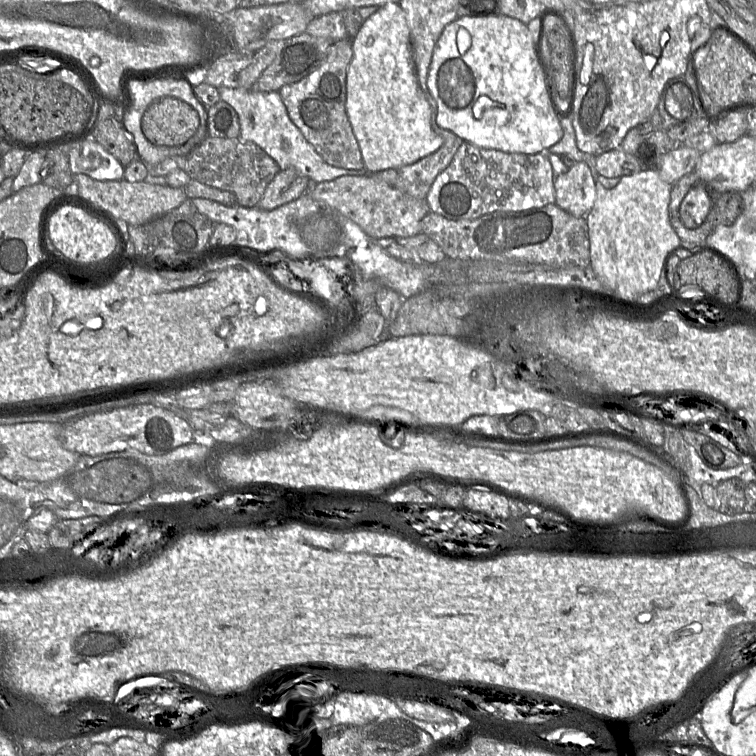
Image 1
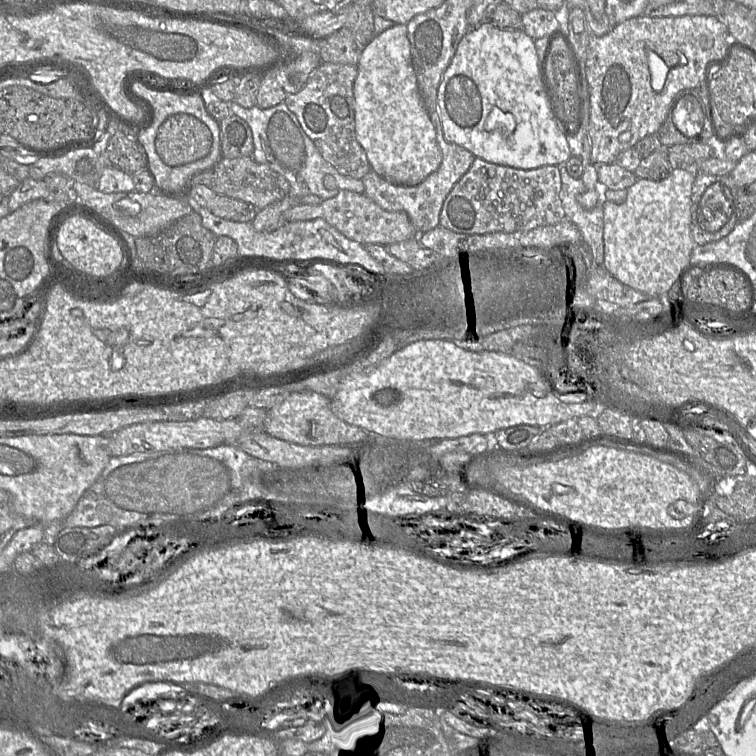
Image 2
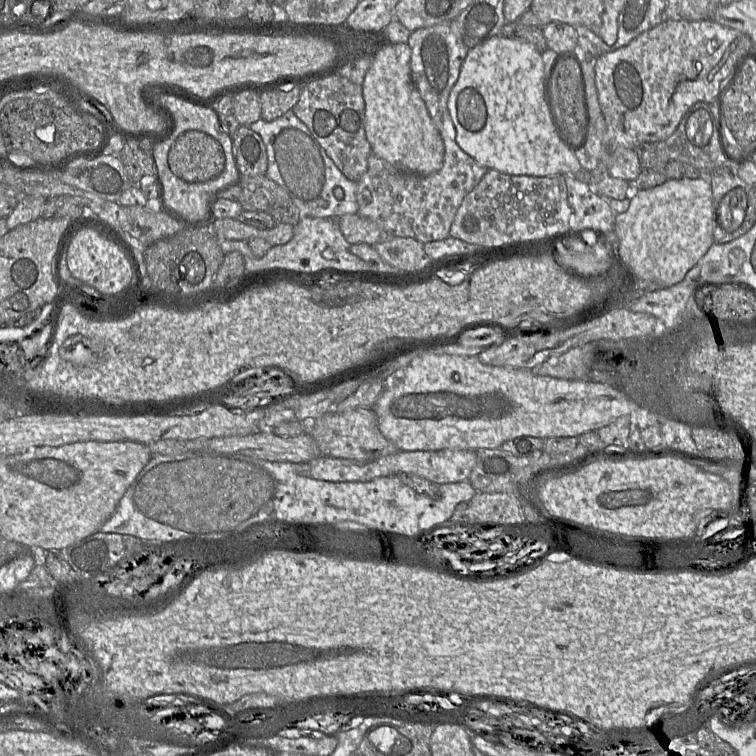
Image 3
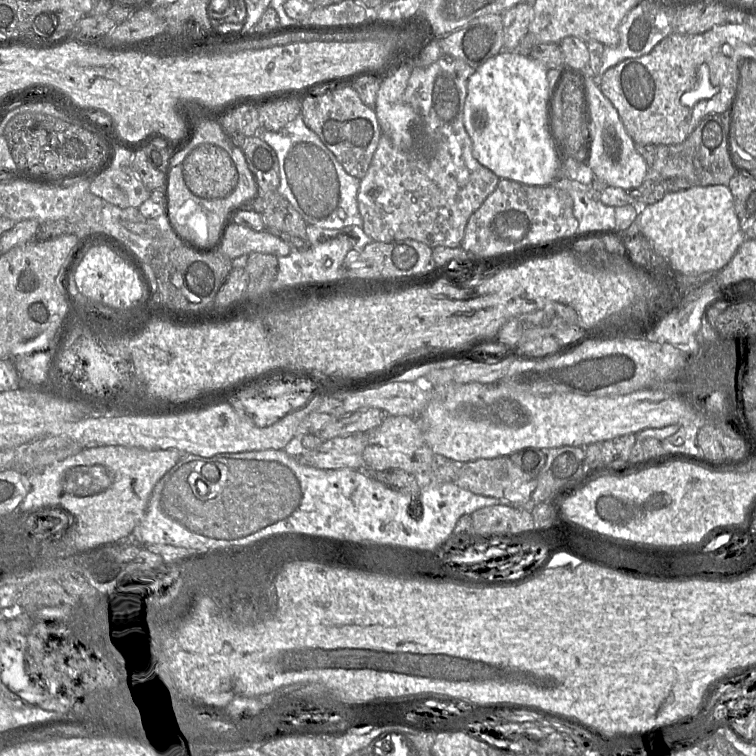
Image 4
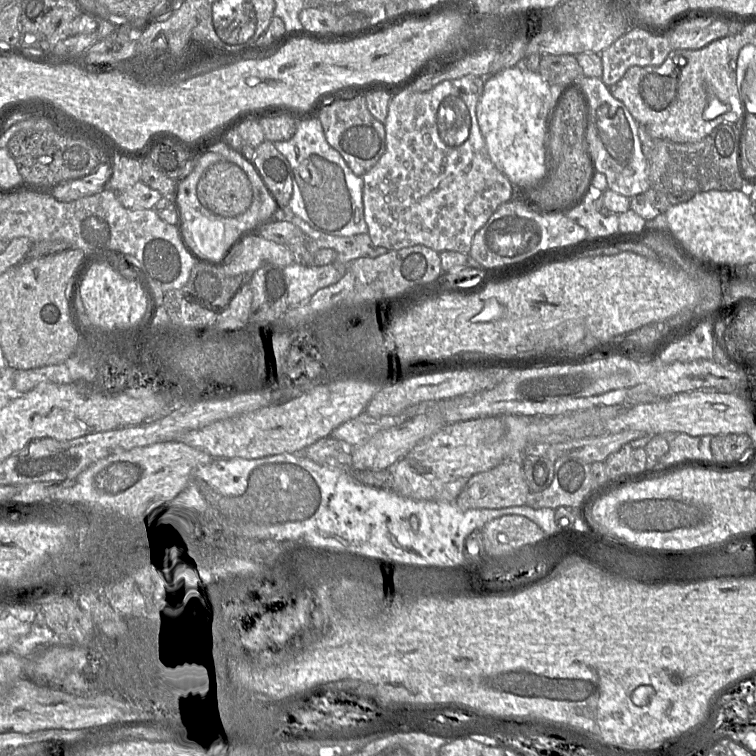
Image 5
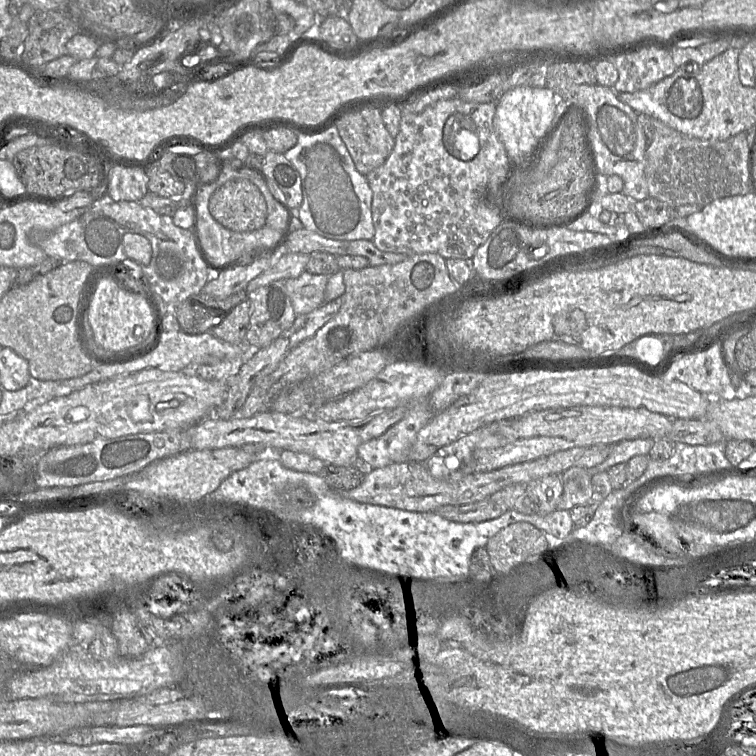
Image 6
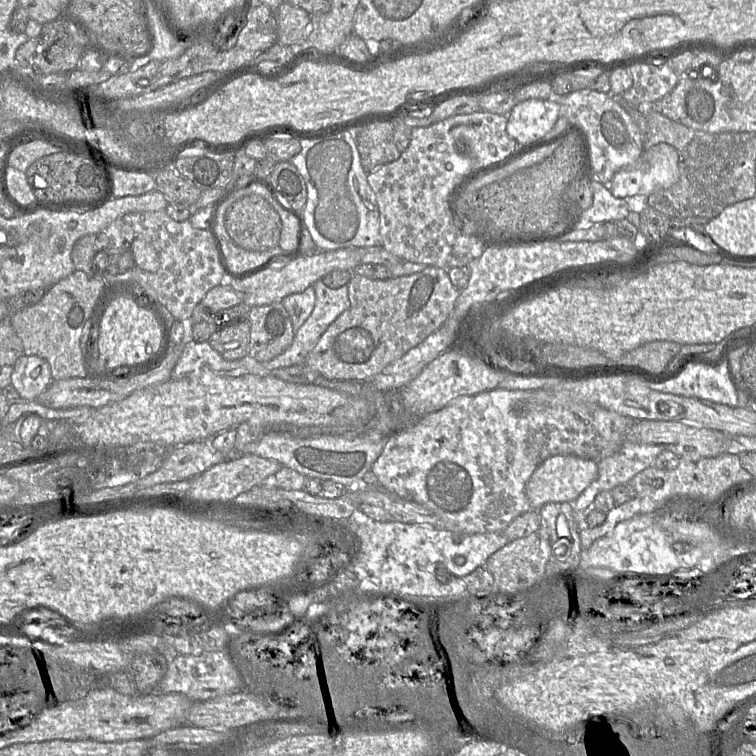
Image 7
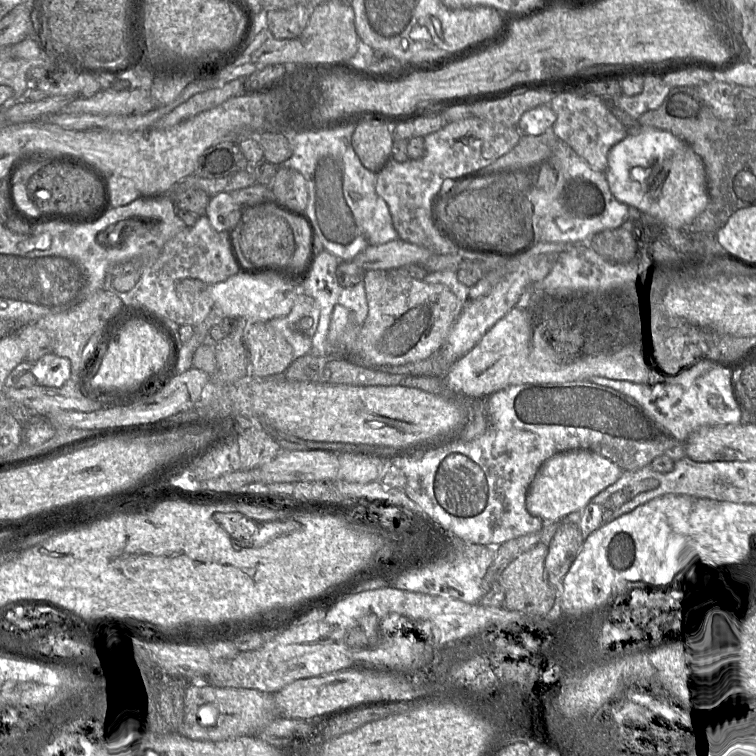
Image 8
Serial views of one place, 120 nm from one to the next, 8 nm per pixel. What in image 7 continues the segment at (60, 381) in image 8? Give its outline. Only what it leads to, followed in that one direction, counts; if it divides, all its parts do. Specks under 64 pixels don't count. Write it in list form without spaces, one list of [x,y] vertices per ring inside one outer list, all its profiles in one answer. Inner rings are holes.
[[[23,354],[13,364],[11,385],[23,400],[35,400],[52,382],[50,365],[39,356]]]

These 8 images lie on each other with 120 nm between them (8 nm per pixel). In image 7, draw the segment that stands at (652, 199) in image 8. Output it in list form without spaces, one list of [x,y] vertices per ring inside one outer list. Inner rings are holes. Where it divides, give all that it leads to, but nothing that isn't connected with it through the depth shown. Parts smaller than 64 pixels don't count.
[[[659,143],[644,149],[640,161],[633,167],[619,170],[610,182],[610,191],[616,198],[646,198],[657,189],[674,185],[680,178],[681,157],[669,144]]]

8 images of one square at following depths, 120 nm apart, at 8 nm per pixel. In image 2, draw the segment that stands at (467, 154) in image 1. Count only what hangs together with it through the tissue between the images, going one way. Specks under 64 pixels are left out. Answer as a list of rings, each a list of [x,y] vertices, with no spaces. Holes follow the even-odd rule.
[[[476,157],[470,169],[454,185],[446,197],[440,213],[440,225],[455,232],[470,234],[513,233],[555,225],[566,219],[560,198],[561,185],[559,168],[554,165],[524,170],[490,163]]]

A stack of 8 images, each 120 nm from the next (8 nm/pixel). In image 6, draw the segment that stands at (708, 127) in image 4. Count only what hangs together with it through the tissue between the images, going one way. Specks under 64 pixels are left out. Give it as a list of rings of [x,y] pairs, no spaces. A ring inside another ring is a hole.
[[[651,117],[651,137],[646,147],[645,177],[650,197],[673,206],[704,207],[714,200],[752,191],[751,147],[746,132],[725,140],[687,136]]]

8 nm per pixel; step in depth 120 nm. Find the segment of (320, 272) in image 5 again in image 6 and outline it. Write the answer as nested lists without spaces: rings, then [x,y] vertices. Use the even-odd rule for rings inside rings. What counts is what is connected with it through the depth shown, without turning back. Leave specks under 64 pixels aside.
[[[304,271],[299,277],[285,280],[285,287],[296,316],[310,313],[324,303],[327,275]]]

